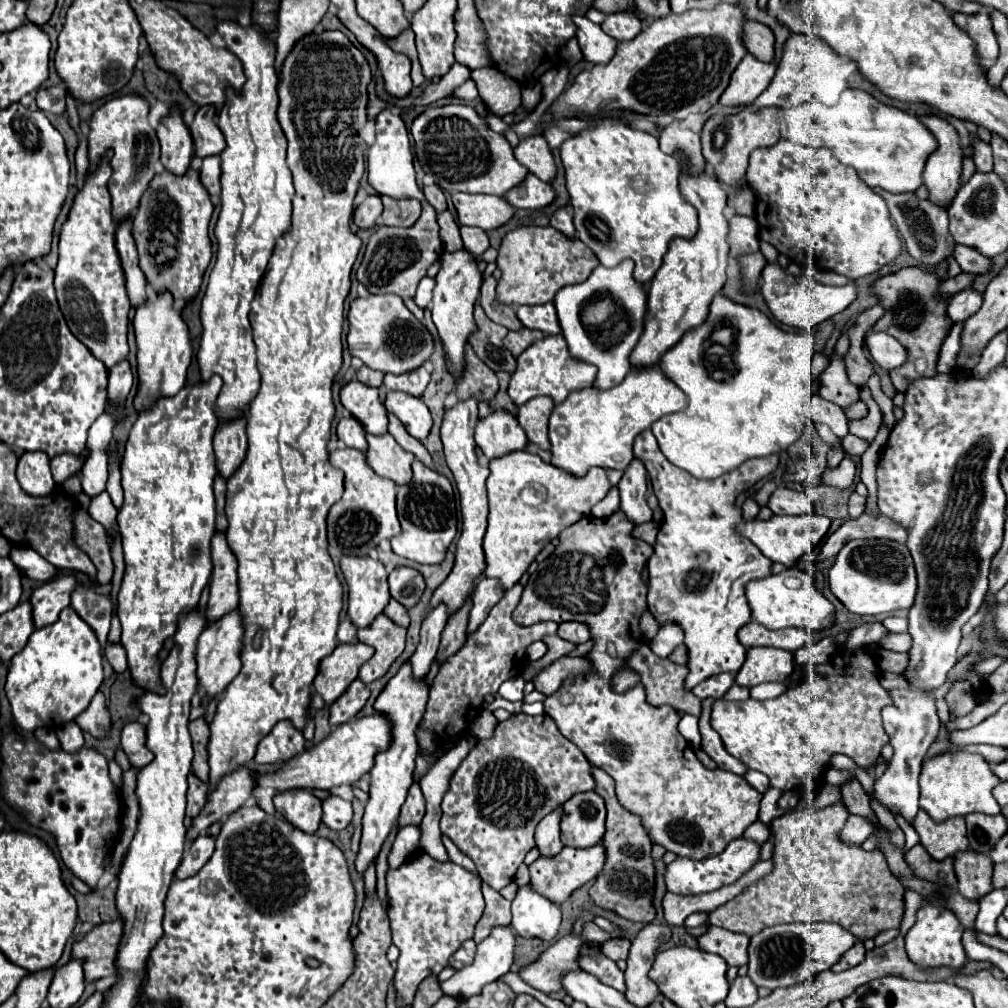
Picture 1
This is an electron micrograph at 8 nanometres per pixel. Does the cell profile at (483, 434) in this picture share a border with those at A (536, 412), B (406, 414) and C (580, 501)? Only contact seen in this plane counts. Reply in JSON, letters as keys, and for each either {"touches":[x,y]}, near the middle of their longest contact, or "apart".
{"A":{"touches":[523,430]},"B":"apart","C":{"touches":[507,453]}}

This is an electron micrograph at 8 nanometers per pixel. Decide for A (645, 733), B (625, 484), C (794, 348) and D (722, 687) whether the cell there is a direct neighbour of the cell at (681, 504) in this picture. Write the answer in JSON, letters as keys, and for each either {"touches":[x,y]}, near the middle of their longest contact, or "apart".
{"A":{"touches":[646,597]},"B":{"touches":[643,466]},"C":{"touches":[694,475]},"D":{"touches":[711,676]}}

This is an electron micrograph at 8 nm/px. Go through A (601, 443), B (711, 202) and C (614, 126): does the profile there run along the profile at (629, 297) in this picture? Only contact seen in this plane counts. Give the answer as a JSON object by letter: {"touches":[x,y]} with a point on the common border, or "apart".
{"A":{"touches":[613,386]},"B":{"touches":[642,329]},"C":{"touches":[632,271]}}

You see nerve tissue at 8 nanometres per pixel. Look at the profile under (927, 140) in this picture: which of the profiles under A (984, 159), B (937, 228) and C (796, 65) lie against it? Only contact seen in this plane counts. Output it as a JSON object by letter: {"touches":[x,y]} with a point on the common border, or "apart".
{"A":"apart","B":{"touches":[891,192]},"C":{"touches":[817,101]}}

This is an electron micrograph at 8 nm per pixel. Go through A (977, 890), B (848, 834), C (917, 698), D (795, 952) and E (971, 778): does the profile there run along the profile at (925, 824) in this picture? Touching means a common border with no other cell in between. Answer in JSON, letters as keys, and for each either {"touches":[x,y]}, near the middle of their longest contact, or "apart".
{"A":{"touches":[960,851]},"B":"apart","C":{"touches":[915,816]},"D":"apart","E":{"touches":[942,819]}}

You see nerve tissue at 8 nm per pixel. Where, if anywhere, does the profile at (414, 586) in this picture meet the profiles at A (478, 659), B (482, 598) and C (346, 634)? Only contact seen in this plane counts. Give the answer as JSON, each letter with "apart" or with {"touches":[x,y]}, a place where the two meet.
{"A":"apart","B":"apart","C":"apart"}

